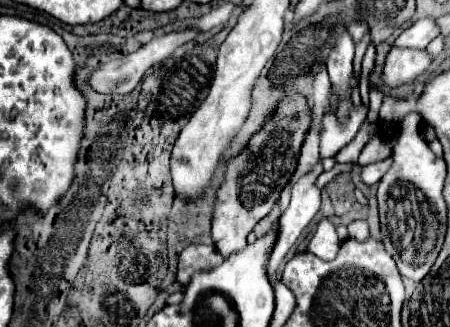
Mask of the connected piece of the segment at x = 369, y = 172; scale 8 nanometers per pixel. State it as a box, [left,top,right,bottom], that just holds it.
[362,156,392,184]

